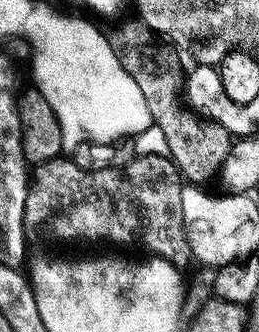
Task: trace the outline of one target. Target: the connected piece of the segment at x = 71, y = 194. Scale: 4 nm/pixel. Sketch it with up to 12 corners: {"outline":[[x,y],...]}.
{"outline":[[174,159],[33,167],[25,221],[189,263]]}

